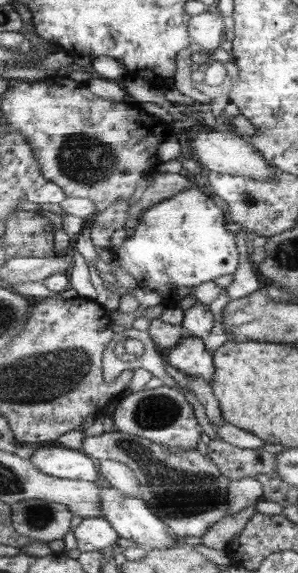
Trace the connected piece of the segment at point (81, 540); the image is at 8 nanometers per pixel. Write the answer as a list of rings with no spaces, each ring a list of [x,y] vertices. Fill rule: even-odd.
[[[103,516],[83,519],[73,532],[77,547],[84,552],[110,552],[111,546],[120,537],[109,519]]]

